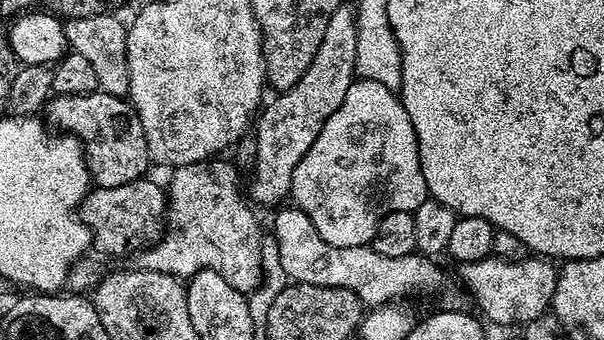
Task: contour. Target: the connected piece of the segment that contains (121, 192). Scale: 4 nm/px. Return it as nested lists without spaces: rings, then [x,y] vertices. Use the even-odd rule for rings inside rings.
[[[141,178],[113,188],[96,186],[85,196],[80,203],[80,216],[90,230],[95,251],[104,256],[124,256],[128,251],[139,249],[140,240],[155,241],[165,231],[168,198],[161,185],[159,188],[148,179]]]

